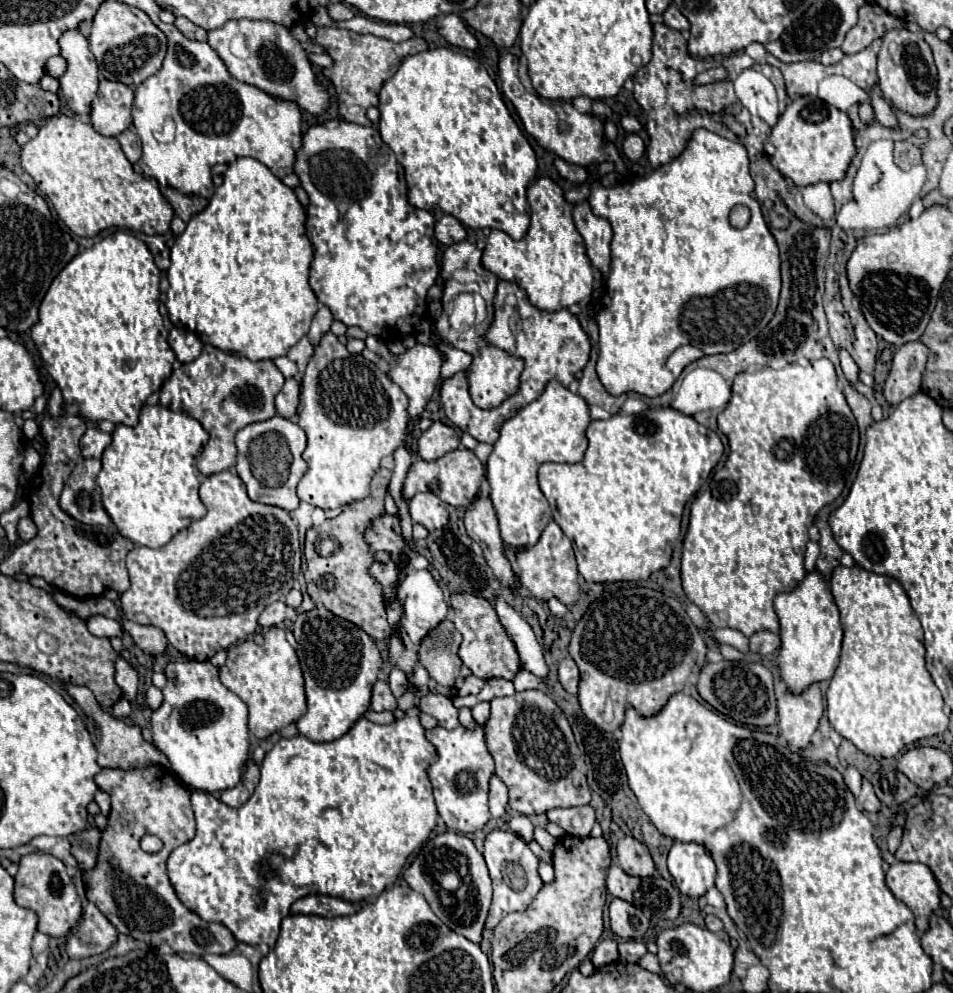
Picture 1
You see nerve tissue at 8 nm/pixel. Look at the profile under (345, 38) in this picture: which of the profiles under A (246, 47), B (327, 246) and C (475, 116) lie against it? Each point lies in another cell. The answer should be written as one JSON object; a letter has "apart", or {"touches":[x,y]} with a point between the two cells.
{"A":{"touches":[320,44]},"B":{"touches":[357,123]},"C":{"touches":[397,70]}}

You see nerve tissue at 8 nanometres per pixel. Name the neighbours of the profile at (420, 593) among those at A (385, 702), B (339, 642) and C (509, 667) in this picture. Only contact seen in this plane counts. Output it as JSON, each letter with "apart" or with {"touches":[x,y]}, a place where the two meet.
{"A":"apart","B":"apart","C":{"touches":[448,605]}}

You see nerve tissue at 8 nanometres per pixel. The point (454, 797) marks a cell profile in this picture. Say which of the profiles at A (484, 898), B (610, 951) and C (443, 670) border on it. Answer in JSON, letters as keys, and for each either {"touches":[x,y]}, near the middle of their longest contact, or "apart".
{"A":{"touches":[458,831]},"B":"apart","C":"apart"}

